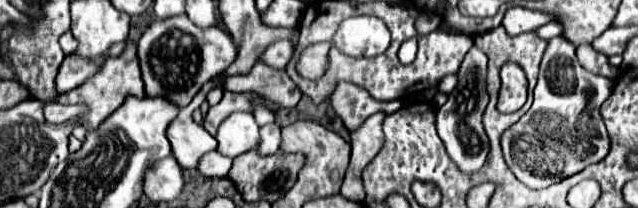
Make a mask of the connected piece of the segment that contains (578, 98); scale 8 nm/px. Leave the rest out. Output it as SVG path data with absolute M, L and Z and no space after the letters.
M561 37L549 39L535 85L535 101L531 109L503 133L503 155L513 175L531 189L545 189L605 159L609 153L609 135L599 107L611 91L611 79L589 73L579 65L571 43Z

